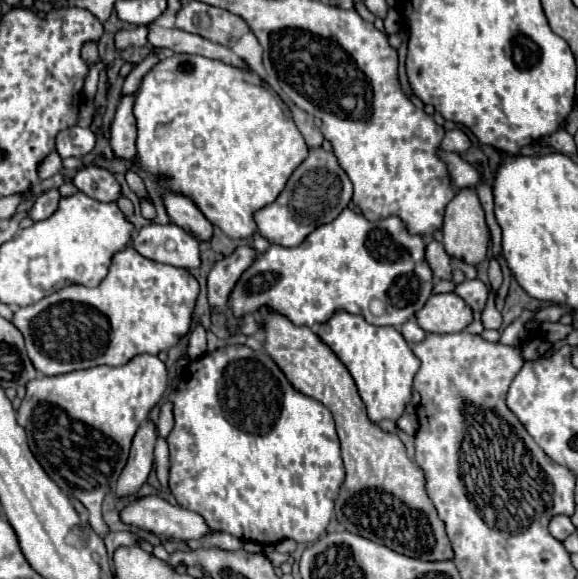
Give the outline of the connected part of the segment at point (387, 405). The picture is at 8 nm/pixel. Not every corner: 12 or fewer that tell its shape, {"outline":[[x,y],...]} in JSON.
{"outline":[[337,311],[317,335],[369,419],[397,421],[419,369],[395,327]]}

